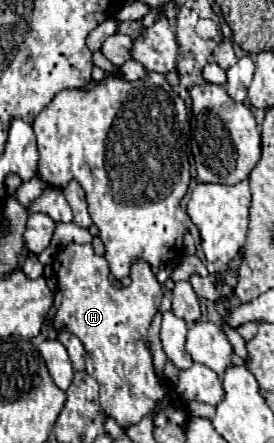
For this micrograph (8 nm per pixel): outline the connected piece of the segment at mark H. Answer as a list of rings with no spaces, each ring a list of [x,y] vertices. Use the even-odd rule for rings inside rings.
[[[90,243],[66,245],[54,257],[52,267],[58,269],[58,289],[62,293],[62,305],[52,319],[54,331],[68,331],[82,341],[87,357],[85,371],[100,383],[102,411],[122,427],[138,423],[170,391],[154,375],[146,339],[150,321],[162,301],[160,283],[150,271],[150,265],[144,259],[136,259],[130,269],[130,285],[114,287],[106,259],[94,255]]]

